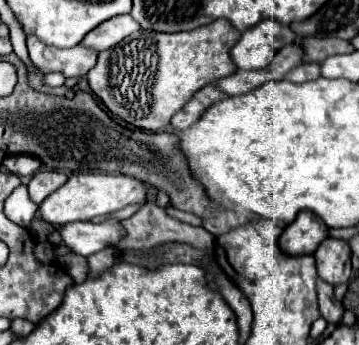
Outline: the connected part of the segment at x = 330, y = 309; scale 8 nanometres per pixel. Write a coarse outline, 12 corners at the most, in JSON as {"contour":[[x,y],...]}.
{"contour":[[318,280],[320,314],[330,326],[342,322],[342,302]]}

